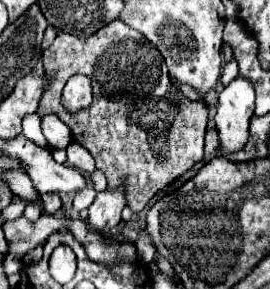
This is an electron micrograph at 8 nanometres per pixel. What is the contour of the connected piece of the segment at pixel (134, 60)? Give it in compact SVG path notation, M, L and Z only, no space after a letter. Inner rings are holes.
M109 23L87 39L79 39L71 33L55 35L57 29L49 25L41 43L41 50L45 50L43 67L47 85L37 113L57 113L71 129L73 141L81 143L95 157L97 169L101 169L109 181L107 189L123 191L127 207L139 213L161 187L203 159L207 107L203 101L189 101L183 93L173 89L159 49L127 23ZM75 73L93 79L93 103L71 113L59 105L59 95L67 79ZM171 93L181 95L181 101L173 99Z

